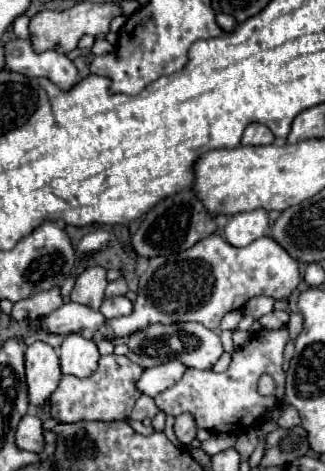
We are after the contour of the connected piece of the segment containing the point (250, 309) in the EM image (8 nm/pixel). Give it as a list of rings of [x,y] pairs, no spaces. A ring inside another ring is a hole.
[[[255,297],[255,299],[249,299],[245,305],[243,305],[243,315],[251,315],[255,319],[261,319],[263,315],[271,313],[273,311],[273,299],[271,297]]]

